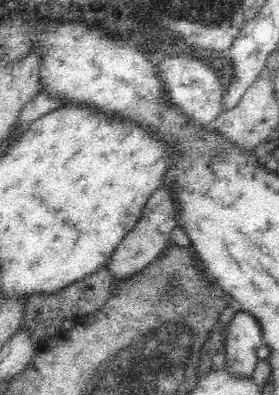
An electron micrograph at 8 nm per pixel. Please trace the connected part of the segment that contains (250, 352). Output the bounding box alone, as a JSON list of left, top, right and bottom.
[225,310,263,379]

